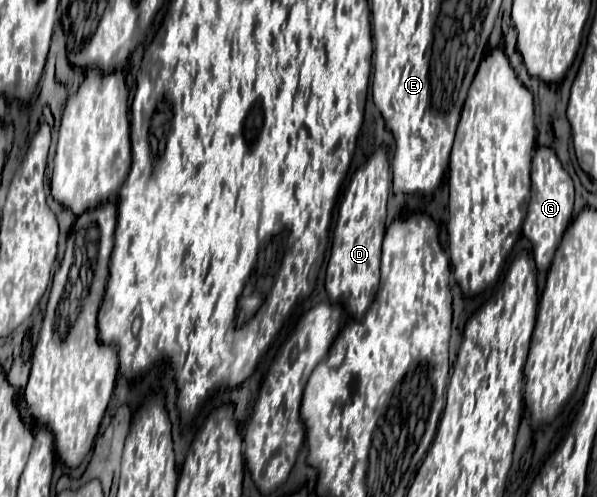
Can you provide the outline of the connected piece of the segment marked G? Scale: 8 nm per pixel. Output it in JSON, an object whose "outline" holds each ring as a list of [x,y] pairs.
{"outline":[[[536,147],[532,157],[532,193],[522,233],[530,239],[534,247],[534,261],[540,271],[548,271],[550,267],[554,251],[562,239],[562,233],[572,221],[572,205],[574,205],[574,183],[570,175],[562,169],[554,149]]]}

